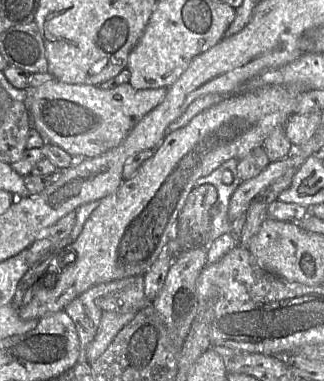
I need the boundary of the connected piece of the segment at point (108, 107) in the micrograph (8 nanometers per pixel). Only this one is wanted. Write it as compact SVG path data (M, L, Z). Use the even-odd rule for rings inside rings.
M56 79L36 88L28 88L24 101L30 114L32 127L44 139L44 145L50 143L66 151L75 159L99 156L119 146L133 127L165 98L167 88L136 90L129 83L124 83L110 90L98 85L68 84Z

